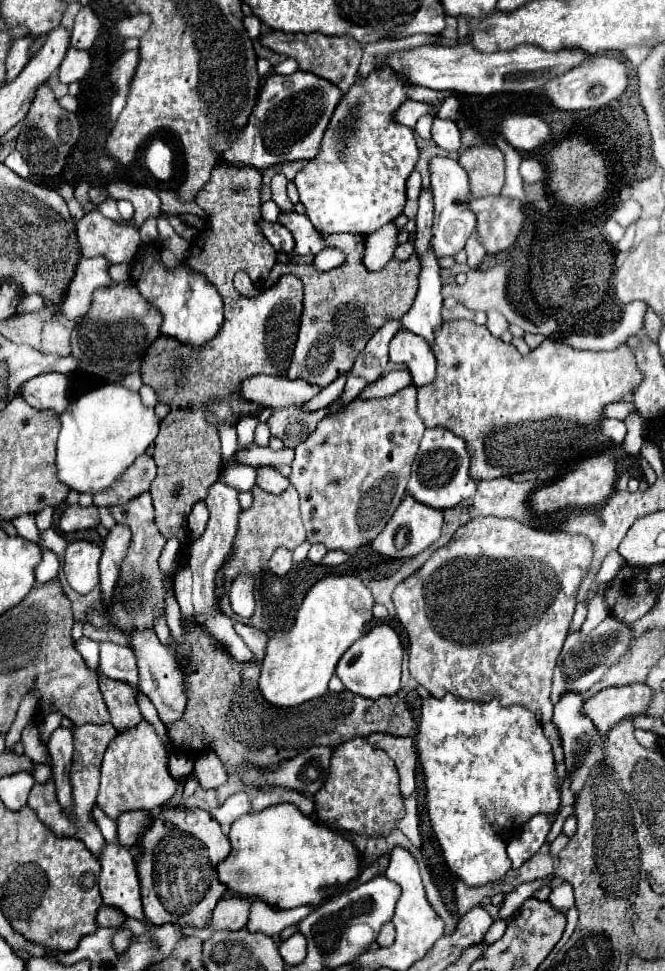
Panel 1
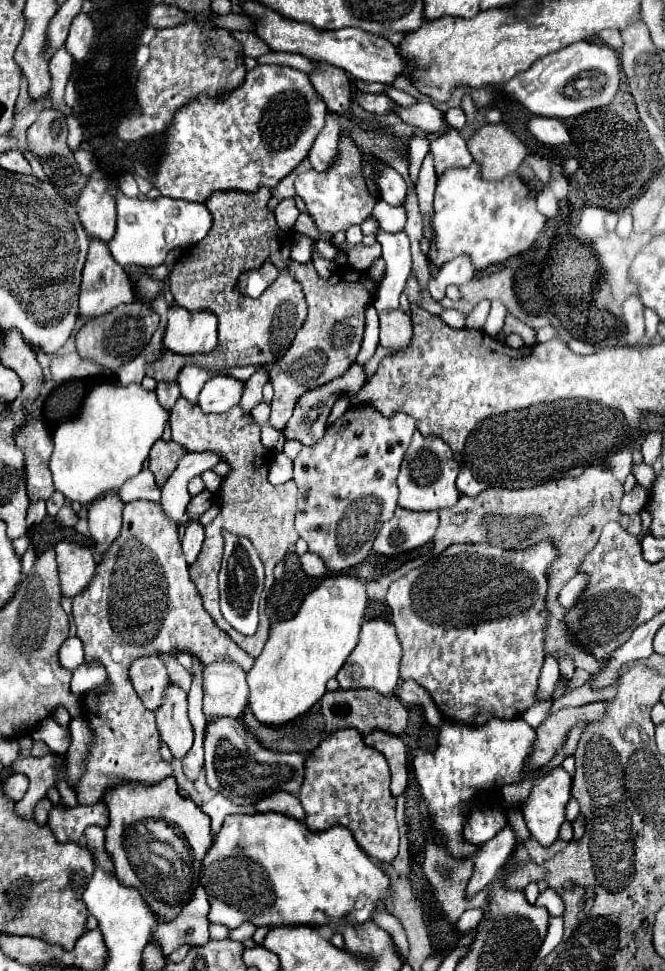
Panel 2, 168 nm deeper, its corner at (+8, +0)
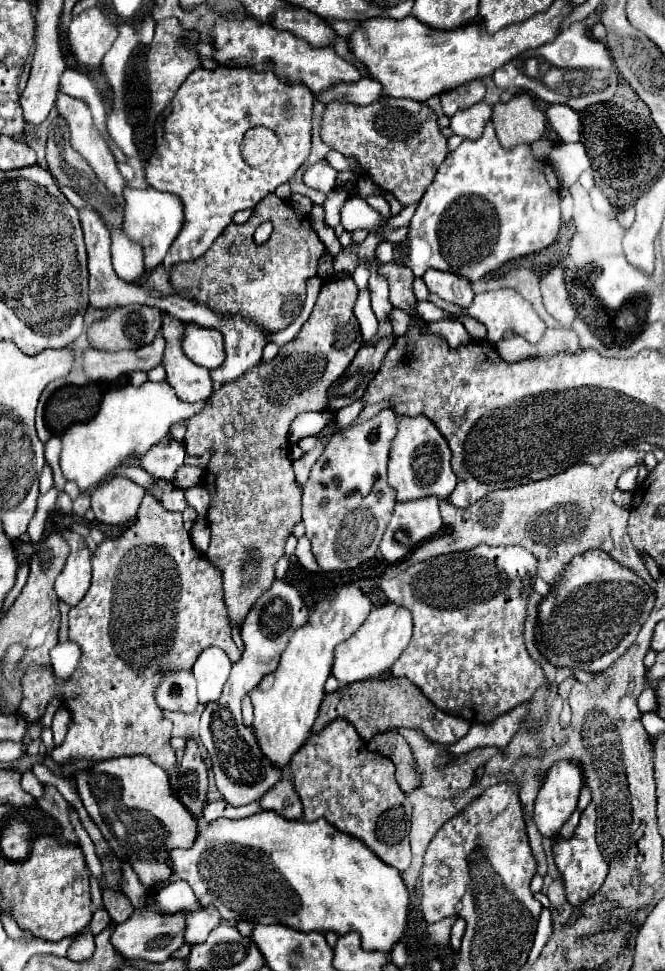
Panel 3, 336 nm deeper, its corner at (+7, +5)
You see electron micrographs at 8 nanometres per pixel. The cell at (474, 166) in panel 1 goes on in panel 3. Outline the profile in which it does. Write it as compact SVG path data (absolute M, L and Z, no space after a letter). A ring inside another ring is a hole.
M519 94L505 104L497 102L491 122L505 150L513 150L517 144L533 144L545 130L545 114L533 106L529 94Z

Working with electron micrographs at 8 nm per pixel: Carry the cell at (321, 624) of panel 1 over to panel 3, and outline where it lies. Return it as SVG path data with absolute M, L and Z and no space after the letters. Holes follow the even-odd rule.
M345 584L335 594L321 600L309 614L307 624L295 630L289 640L287 650L281 654L277 670L273 676L273 686L269 690L251 690L251 702L255 708L253 728L259 740L259 746L271 762L279 768L285 768L291 756L303 746L309 738L311 726L317 718L321 700L325 696L325 680L331 674L335 648L349 640L371 612L369 598L355 584Z

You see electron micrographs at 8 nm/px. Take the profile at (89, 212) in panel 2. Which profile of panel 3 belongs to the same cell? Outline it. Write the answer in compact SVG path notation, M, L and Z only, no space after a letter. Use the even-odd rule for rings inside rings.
M59 92L59 96L57 96L57 108L59 108L59 114L61 114L61 116L67 120L67 124L69 124L69 130L71 130L71 146L91 164L91 168L93 168L97 180L99 180L101 184L105 184L105 188L109 190L109 194L119 196L119 194L123 192L125 180L123 180L123 176L119 174L117 164L115 164L115 158L113 158L113 154L109 152L109 148L107 148L103 136L101 136L101 134L97 132L97 128L93 126L93 118L91 118L91 110L89 110L87 102Z

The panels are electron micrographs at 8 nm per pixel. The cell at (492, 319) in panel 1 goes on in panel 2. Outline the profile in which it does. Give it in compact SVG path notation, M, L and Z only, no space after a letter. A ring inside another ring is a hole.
M480 301L474 307L474 311L466 317L466 329L482 329L484 323L486 323L488 311L490 311L490 303L488 301Z

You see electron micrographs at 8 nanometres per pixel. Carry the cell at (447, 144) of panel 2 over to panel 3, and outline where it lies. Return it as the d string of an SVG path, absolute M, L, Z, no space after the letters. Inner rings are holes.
M479 102L463 112L455 112L451 116L449 128L453 130L453 134L461 136L463 140L477 140L483 132L483 124L489 118L491 118L491 106Z

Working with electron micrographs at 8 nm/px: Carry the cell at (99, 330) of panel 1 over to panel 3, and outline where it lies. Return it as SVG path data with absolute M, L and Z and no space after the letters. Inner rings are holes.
M123 306L87 328L87 338L99 350L135 350L149 344L161 328L161 310L151 306Z

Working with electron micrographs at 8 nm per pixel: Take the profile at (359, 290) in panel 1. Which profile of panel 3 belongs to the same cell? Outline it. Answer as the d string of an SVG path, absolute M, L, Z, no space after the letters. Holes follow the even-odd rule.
M353 278L327 280L321 286L317 304L309 320L301 326L299 334L289 344L279 348L277 356L269 364L261 362L259 368L255 368L255 372L249 372L243 380L221 386L199 414L185 420L187 432L183 438L183 446L187 454L203 456L205 450L213 450L205 474L205 488L211 494L211 506L207 514L207 522L211 528L211 544L205 552L205 558L223 574L223 600L227 606L231 628L237 626L241 630L243 620L257 602L257 598L263 596L263 592L267 592L267 588L271 588L271 584L275 582L275 562L285 554L285 542L293 534L293 528L301 522L303 490L291 470L287 432L297 414L311 410L319 412L325 408L327 388L347 370L355 352L363 346L359 322L353 314L357 292L359 290ZM247 544L255 544L255 550L259 550L261 572L251 588L241 588L243 548L247 548Z

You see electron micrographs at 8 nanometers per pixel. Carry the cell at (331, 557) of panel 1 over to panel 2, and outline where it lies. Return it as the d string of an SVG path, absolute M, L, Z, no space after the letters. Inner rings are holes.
M310 551L300 557L300 563L302 563L304 573L310 575L310 577L324 577L324 575L326 575L326 565L324 565L324 561L322 561L318 555L310 553Z

